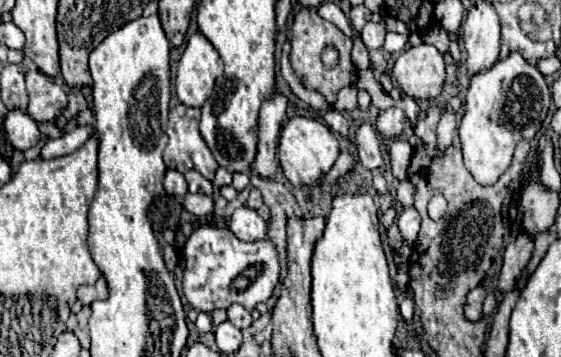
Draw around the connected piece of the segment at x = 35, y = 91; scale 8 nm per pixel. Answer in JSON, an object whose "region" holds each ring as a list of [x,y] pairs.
{"region":[[[37,69],[27,71],[27,93],[29,93],[27,115],[35,123],[55,121],[67,105],[65,89]]]}

